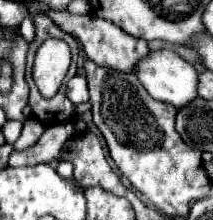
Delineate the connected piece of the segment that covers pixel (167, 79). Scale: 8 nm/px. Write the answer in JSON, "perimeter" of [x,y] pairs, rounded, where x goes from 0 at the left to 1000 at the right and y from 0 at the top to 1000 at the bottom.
{"perimeter":[[[793,223],[700,241],[709,250],[671,259],[624,314],[624,341],[690,395],[690,423],[831,495],[897,468],[897,450],[925,441],[915,305]]]}

